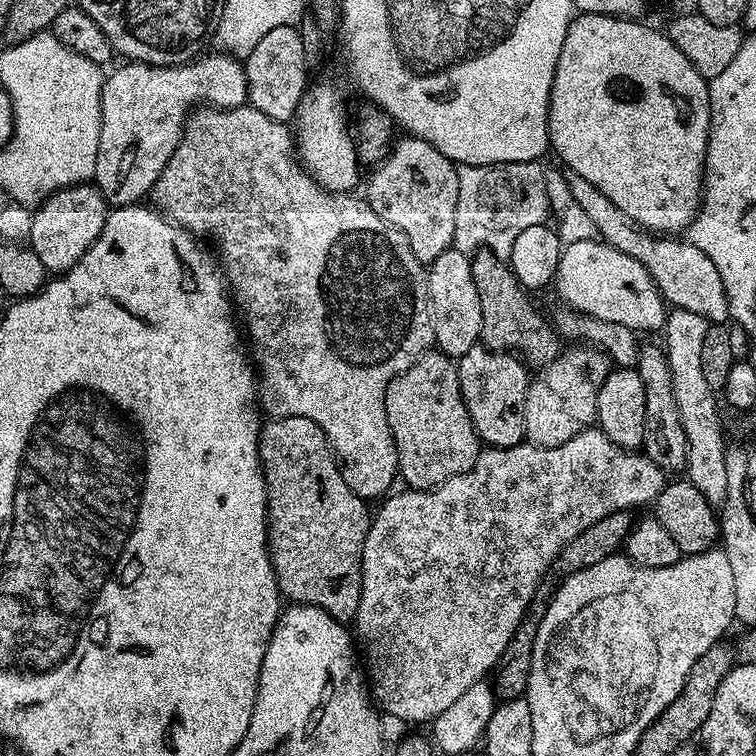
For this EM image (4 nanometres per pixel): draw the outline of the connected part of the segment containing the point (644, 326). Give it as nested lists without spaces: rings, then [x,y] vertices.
[[[599,238],[564,244],[556,271],[555,288],[567,307],[584,316],[602,318],[602,322],[622,322],[622,326],[637,334],[659,333],[668,319],[669,309],[646,266],[630,258],[630,254],[614,250],[614,246],[605,244]]]

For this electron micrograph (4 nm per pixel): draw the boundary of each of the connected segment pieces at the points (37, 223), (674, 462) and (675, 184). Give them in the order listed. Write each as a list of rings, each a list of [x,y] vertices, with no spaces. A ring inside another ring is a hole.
[[[91,183],[71,184],[68,188],[58,190],[44,199],[38,211],[32,217],[30,234],[27,243],[38,254],[42,266],[50,274],[63,274],[70,271],[94,246],[94,242],[102,234],[102,226],[106,222],[110,205],[104,199],[99,188]]]
[[[659,343],[640,345],[640,357],[635,366],[637,374],[642,378],[642,386],[646,390],[646,418],[648,429],[644,435],[643,447],[646,455],[650,457],[659,468],[668,474],[680,474],[685,471],[688,462],[688,443],[686,434],[682,428],[678,402],[674,398],[672,389],[672,375],[670,374],[670,362]]]
[[[589,12],[577,15],[566,30],[566,42],[562,42],[562,54],[558,54],[558,66],[554,70],[554,82],[548,107],[548,142],[551,151],[561,160],[564,168],[574,170],[590,182],[590,186],[598,186],[622,214],[626,214],[636,223],[636,227],[651,234],[680,234],[696,219],[700,210],[700,202],[704,190],[704,159],[708,149],[708,131],[712,115],[710,114],[710,94],[708,81],[694,70],[690,58],[670,42],[670,38],[660,29],[647,28],[639,19],[622,16],[603,16]]]

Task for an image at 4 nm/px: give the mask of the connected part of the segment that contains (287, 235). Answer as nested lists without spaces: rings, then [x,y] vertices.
[[[204,106],[193,111],[189,115],[188,123],[184,125],[184,136],[180,139],[178,150],[174,150],[170,162],[166,162],[166,170],[162,170],[162,174],[158,174],[158,182],[154,182],[150,200],[172,223],[179,224],[197,238],[209,236],[212,239],[211,247],[234,293],[238,308],[240,303],[239,311],[242,313],[247,343],[248,340],[252,343],[250,356],[258,373],[258,403],[261,409],[272,418],[297,416],[310,418],[310,422],[317,424],[326,434],[333,452],[342,461],[343,474],[348,480],[348,485],[365,502],[372,502],[375,496],[383,497],[391,493],[392,483],[397,483],[400,467],[396,457],[394,438],[388,428],[388,419],[384,416],[386,390],[393,378],[402,374],[410,366],[414,366],[416,359],[429,351],[434,344],[432,315],[428,305],[426,268],[418,258],[414,258],[414,250],[410,250],[410,242],[406,242],[406,238],[398,230],[389,228],[386,222],[382,222],[382,218],[378,218],[378,214],[374,214],[374,210],[368,205],[367,199],[360,197],[359,200],[356,194],[328,192],[321,184],[318,184],[298,159],[293,129],[287,123],[270,118],[262,114],[262,110],[251,106],[238,108]]]

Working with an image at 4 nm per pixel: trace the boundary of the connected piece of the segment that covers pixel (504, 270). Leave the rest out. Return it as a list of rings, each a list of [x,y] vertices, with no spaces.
[[[480,250],[471,257],[474,286],[478,286],[478,303],[482,306],[482,330],[480,338],[485,348],[494,352],[511,352],[520,357],[529,369],[539,370],[545,368],[554,358],[558,358],[562,351],[562,340],[555,327],[544,321],[544,316],[532,305],[529,293],[518,282],[511,267],[495,251]]]

